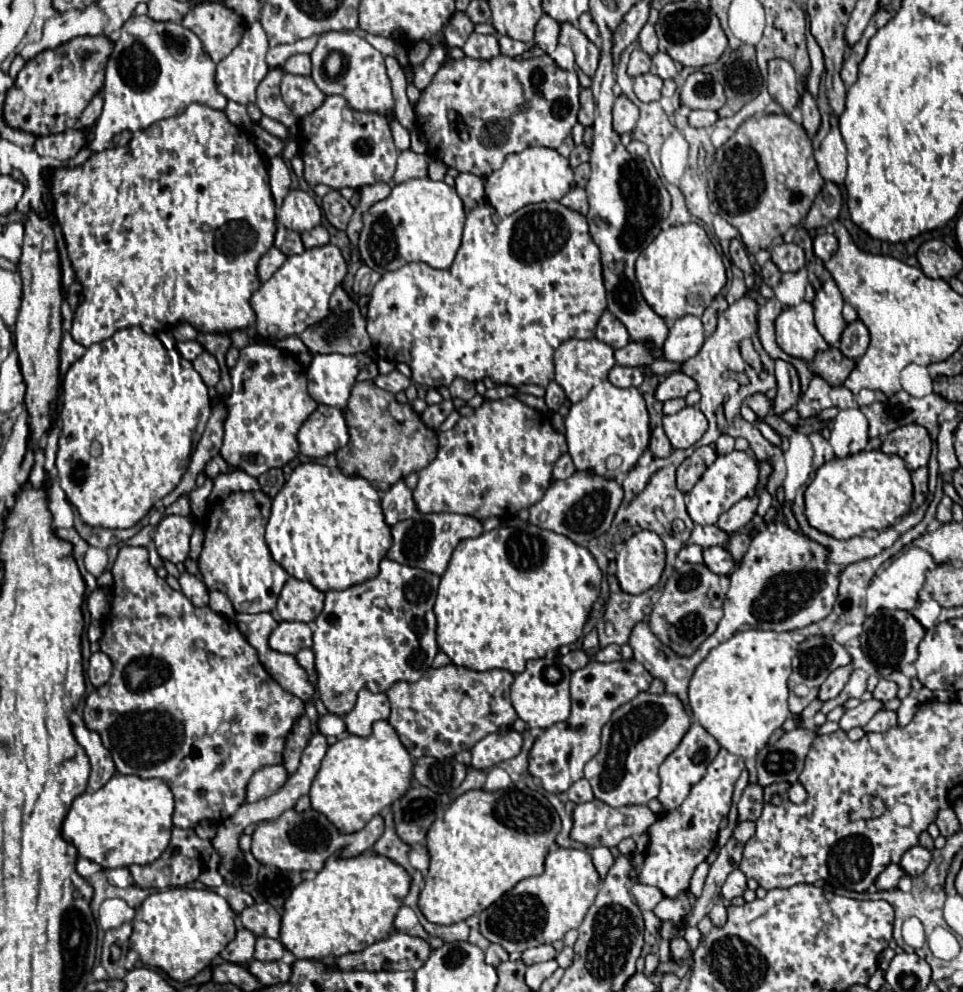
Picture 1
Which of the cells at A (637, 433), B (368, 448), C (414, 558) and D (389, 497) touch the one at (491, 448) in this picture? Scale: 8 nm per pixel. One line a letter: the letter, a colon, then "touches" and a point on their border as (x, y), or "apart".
A: touches (566, 442)
B: touches (435, 455)
C: touches (452, 512)
D: touches (414, 502)

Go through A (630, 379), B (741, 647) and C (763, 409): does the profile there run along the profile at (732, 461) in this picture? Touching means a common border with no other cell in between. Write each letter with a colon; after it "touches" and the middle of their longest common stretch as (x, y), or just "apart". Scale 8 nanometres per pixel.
A: apart
B: apart
C: apart

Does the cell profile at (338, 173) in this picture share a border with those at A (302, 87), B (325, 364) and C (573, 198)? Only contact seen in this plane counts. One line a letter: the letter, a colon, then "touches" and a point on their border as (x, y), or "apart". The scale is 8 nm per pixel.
A: touches (314, 110)
B: apart
C: apart

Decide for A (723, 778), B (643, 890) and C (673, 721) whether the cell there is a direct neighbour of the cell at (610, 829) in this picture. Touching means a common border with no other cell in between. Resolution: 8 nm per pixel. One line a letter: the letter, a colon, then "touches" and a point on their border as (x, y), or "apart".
A: touches (652, 823)
B: apart
C: touches (618, 807)

